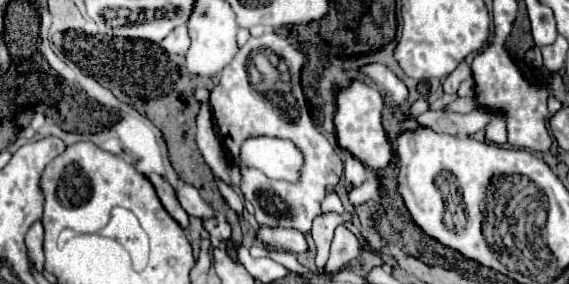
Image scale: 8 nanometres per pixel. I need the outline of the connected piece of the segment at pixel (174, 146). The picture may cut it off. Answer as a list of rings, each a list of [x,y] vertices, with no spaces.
[[[64,32],[62,52],[68,60],[72,60],[84,74],[98,80],[104,88],[108,88],[120,102],[130,104],[132,108],[140,110],[150,122],[162,128],[168,158],[180,180],[192,184],[200,196],[214,208],[216,214],[226,216],[228,224],[232,226],[232,238],[236,246],[242,242],[240,226],[236,212],[228,208],[222,194],[214,184],[214,174],[206,160],[202,158],[196,146],[196,114],[198,114],[198,100],[194,100],[194,90],[202,82],[202,78],[192,76],[186,72],[182,64],[182,56],[168,56],[158,44],[146,40],[130,40],[130,38],[108,38],[108,36],[88,36],[80,32]]]

